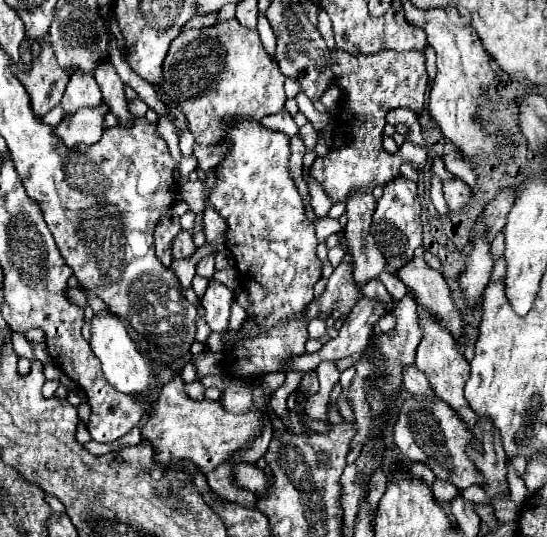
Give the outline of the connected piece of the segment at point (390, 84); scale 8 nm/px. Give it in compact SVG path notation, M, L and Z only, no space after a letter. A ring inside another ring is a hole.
M346 51L332 53L332 71L338 89L342 91L342 125L348 129L348 145L330 149L324 159L316 159L310 173L322 183L326 195L332 201L346 201L348 195L362 191L370 193L374 185L386 185L400 175L400 165L406 161L406 153L388 153L382 147L382 133L386 125L386 113L398 107L422 111L424 95L428 87L428 73L424 55L420 51L380 51L376 55L348 55Z

